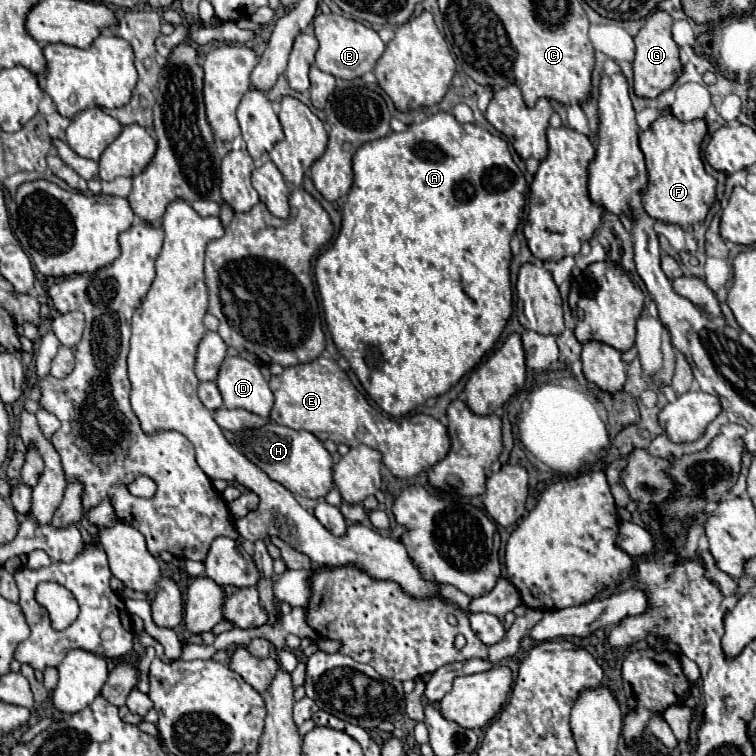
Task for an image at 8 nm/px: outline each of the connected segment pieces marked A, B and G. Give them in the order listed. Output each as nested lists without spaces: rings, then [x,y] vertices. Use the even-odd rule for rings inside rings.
[[[440,111],[422,123],[410,125],[404,133],[390,133],[388,137],[364,143],[352,159],[354,185],[342,207],[342,229],[336,241],[318,255],[314,265],[316,285],[324,305],[324,319],[328,331],[332,333],[336,351],[346,357],[352,371],[358,375],[360,383],[368,395],[378,403],[382,411],[392,417],[402,417],[424,405],[426,399],[446,393],[452,385],[460,381],[462,375],[472,371],[480,359],[498,341],[510,313],[512,313],[512,289],[510,289],[510,239],[520,223],[522,207],[526,205],[526,179],[518,165],[512,161],[508,143],[502,137],[492,135],[480,125],[462,125],[452,113]]]
[[[334,13],[316,15],[312,21],[312,29],[320,43],[320,49],[316,53],[316,65],[322,71],[326,71],[338,79],[356,79],[368,71],[372,71],[386,47],[374,29],[370,29],[354,19],[334,15]]]
[[[658,9],[652,15],[646,17],[646,23],[634,37],[636,41],[636,59],[634,59],[634,91],[640,97],[656,97],[664,89],[672,87],[672,83],[680,77],[682,73],[682,63],[678,57],[678,45],[672,39],[670,33],[672,27],[672,17]]]

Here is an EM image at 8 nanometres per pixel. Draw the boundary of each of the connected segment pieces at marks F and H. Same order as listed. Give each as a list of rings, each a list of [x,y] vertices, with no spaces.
[[[668,109],[646,129],[640,131],[640,149],[646,159],[648,187],[640,193],[644,211],[658,221],[672,221],[688,229],[708,215],[716,199],[716,179],[706,173],[700,159],[700,143],[706,135],[706,121],[680,121]]]
[[[268,423],[260,429],[246,429],[234,435],[234,447],[244,453],[252,463],[256,463],[268,477],[284,485],[288,491],[308,499],[322,499],[334,487],[332,481],[332,455],[326,451],[324,443],[308,431],[294,431],[278,423]]]

